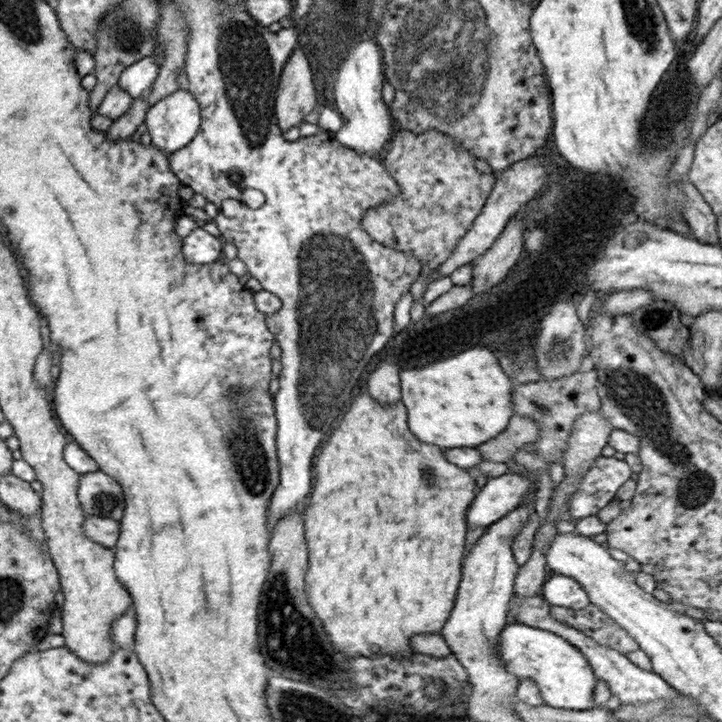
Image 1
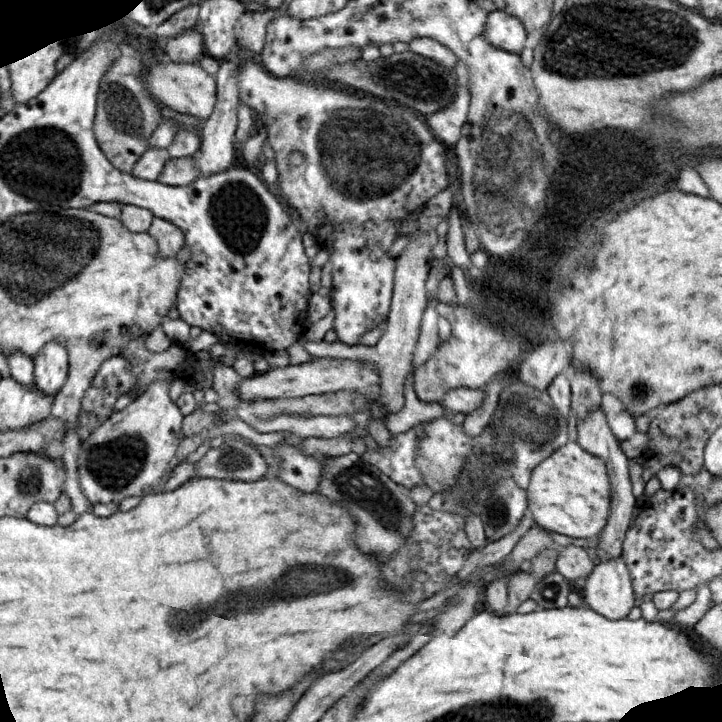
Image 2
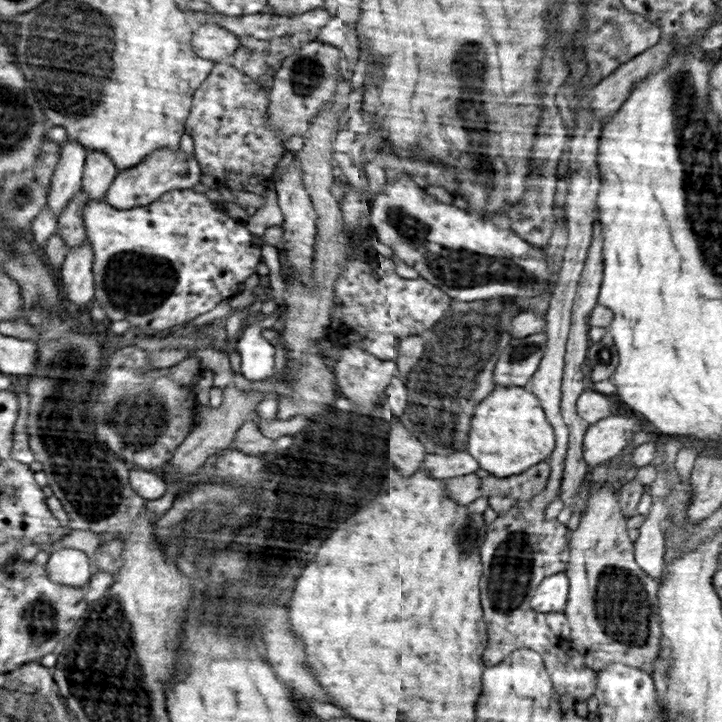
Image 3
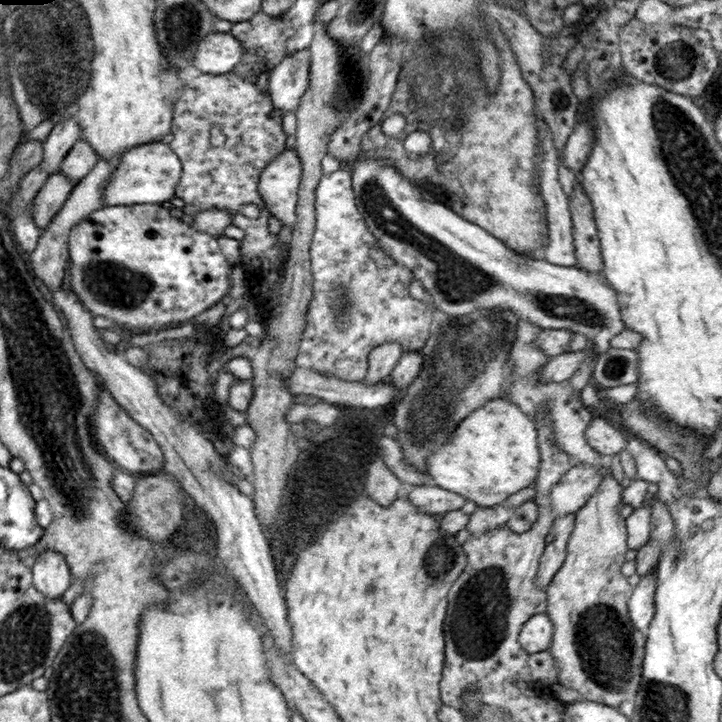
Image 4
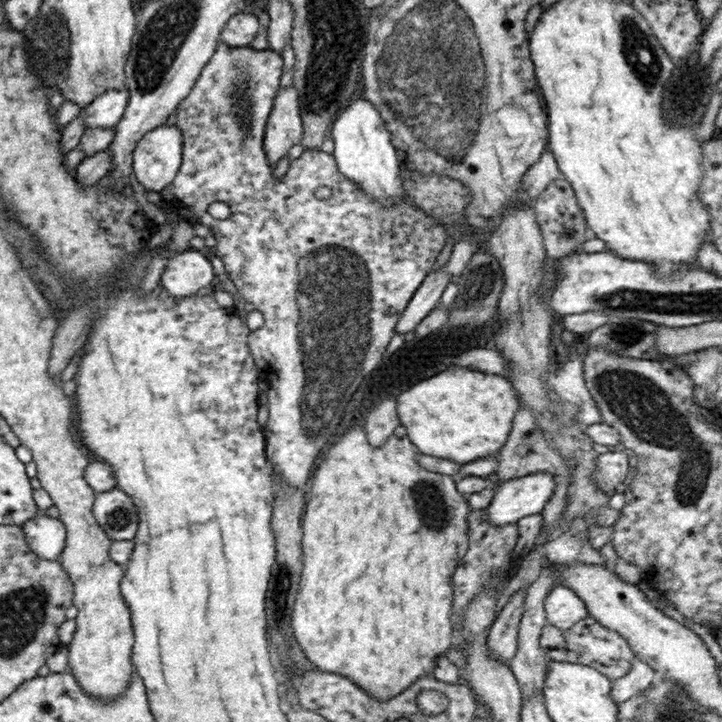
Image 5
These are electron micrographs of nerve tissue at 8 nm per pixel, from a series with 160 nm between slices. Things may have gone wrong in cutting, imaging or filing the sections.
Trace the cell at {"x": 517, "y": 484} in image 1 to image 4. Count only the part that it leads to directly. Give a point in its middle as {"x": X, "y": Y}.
{"x": 578, "y": 485}

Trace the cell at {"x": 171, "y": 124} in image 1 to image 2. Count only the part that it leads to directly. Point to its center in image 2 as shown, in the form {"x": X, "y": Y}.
{"x": 168, "y": 236}

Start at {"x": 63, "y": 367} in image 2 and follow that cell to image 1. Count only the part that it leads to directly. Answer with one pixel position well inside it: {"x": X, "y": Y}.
{"x": 267, "y": 6}

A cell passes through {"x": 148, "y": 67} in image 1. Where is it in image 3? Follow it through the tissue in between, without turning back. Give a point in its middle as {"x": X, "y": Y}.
{"x": 68, "y": 178}

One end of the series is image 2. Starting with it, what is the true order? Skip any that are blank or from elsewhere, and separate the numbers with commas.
2, 3, 4, 5, 1

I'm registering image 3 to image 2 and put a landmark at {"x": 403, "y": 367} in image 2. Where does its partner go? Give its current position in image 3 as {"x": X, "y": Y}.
{"x": 331, "y": 351}

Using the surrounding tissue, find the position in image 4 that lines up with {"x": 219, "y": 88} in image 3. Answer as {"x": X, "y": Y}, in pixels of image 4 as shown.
{"x": 208, "y": 100}

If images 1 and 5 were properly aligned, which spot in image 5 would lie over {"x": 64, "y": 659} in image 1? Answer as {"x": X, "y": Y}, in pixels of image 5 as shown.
{"x": 65, "y": 676}

